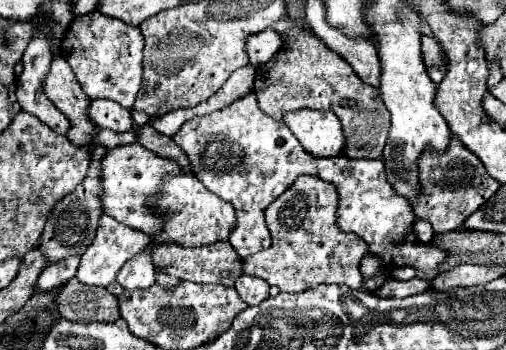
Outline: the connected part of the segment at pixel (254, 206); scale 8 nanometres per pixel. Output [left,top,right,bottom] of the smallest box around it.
[173,94,445,292]

